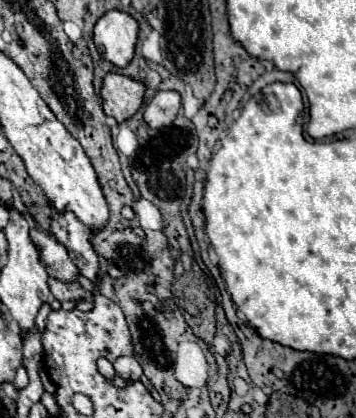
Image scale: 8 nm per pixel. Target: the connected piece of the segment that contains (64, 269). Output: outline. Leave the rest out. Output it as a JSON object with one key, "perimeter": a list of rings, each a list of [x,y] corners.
{"perimeter":[[[33,229],[33,241],[37,241],[37,245],[41,245],[41,261],[45,261],[45,267],[49,269],[49,275],[69,283],[69,281],[77,281],[79,277],[79,269],[73,263],[73,259],[69,257],[67,249],[51,235],[47,235],[41,229]]]}

